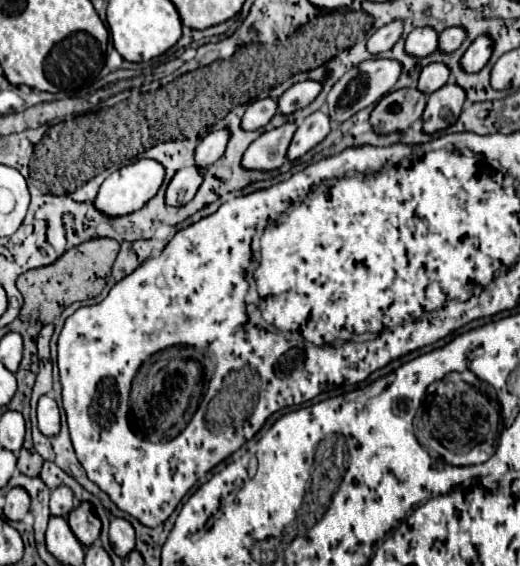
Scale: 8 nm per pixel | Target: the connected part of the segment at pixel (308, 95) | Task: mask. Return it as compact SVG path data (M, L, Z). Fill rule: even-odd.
M303 81L289 87L277 101L277 111L283 115L291 115L297 109L307 107L321 91L321 85L317 81Z

